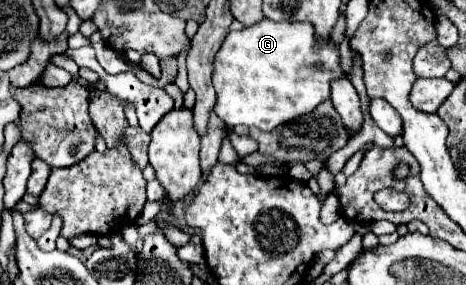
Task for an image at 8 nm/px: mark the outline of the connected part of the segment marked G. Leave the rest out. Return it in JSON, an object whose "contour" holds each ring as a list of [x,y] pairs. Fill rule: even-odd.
{"contour":[[[261,19],[257,21],[257,25],[251,25],[251,27],[245,27],[241,31],[231,31],[227,37],[225,37],[225,43],[223,47],[219,49],[219,53],[215,55],[215,71],[213,71],[213,87],[217,91],[217,105],[215,105],[215,113],[229,125],[229,127],[235,127],[235,125],[247,125],[247,127],[257,127],[261,131],[273,131],[277,125],[283,125],[287,121],[293,121],[309,111],[313,111],[319,103],[327,101],[329,99],[329,83],[331,79],[341,79],[345,75],[343,67],[341,67],[341,55],[339,55],[339,45],[333,45],[331,39],[323,41],[321,47],[317,47],[317,37],[315,37],[315,29],[313,25],[309,25],[307,21],[271,21],[271,19]]]}

